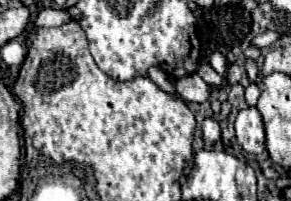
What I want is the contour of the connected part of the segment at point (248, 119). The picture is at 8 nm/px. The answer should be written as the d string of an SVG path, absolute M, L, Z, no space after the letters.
M256 107L242 109L234 121L236 141L246 153L262 153L264 151L264 125Z

